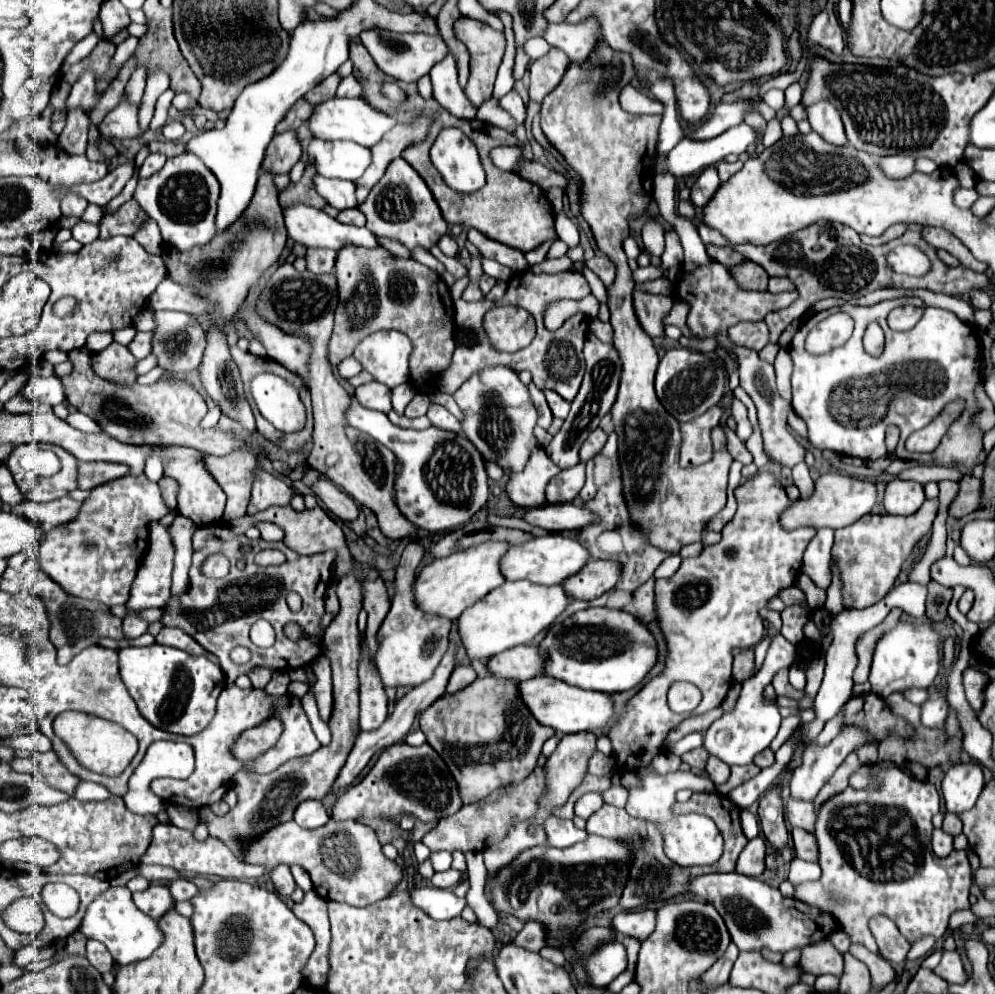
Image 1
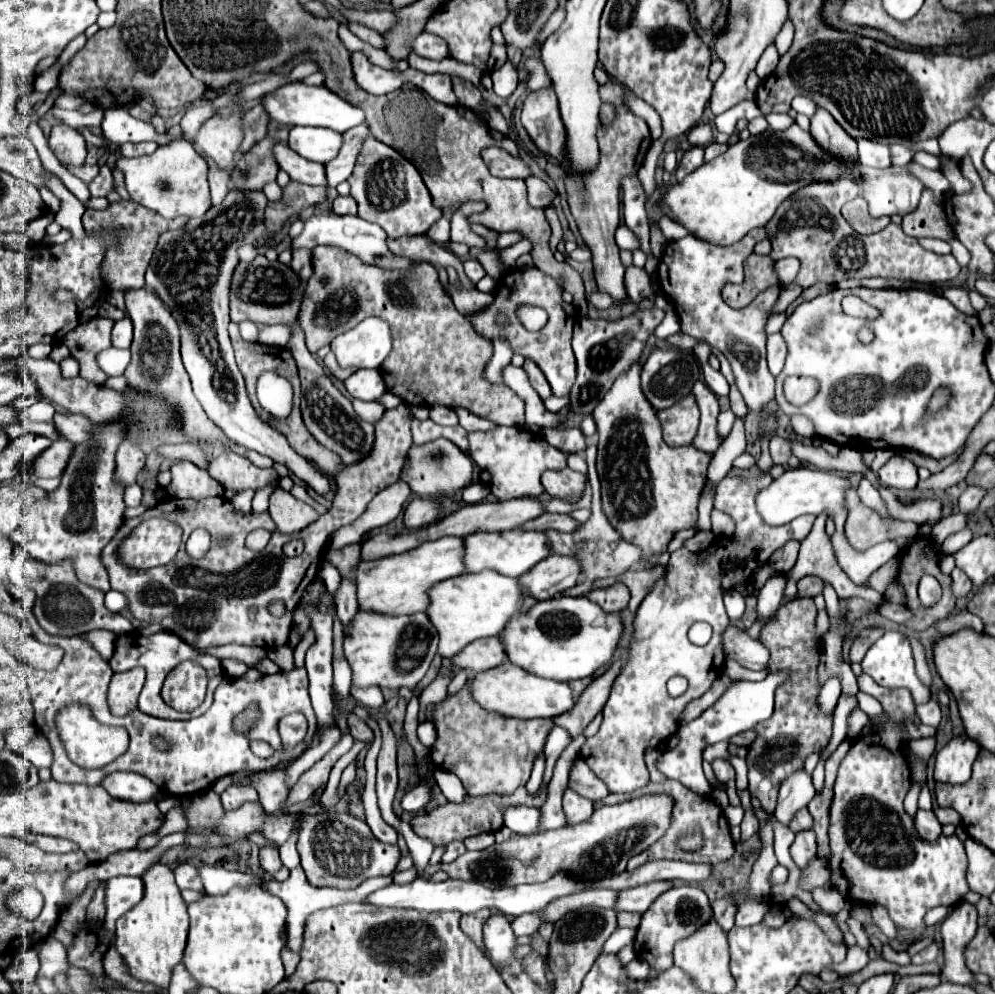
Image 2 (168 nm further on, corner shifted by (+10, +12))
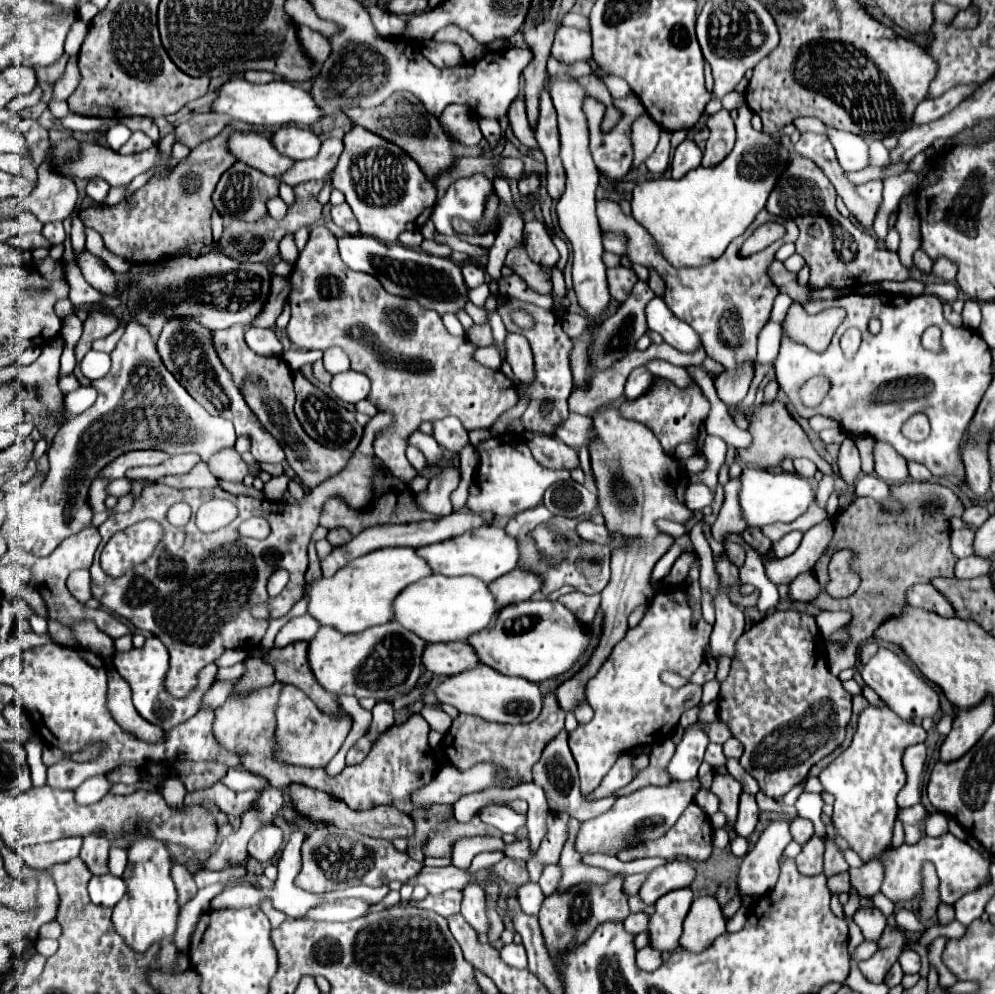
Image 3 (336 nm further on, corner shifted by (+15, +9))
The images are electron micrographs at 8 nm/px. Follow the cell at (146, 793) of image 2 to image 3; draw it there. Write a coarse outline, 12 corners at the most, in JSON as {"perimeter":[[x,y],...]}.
{"perimeter":[[94,776],[74,790],[78,804],[94,804],[110,790],[106,776]]}

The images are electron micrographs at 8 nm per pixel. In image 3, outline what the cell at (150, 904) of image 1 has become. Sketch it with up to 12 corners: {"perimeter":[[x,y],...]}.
{"perimeter":[[112,874],[92,876],[90,900],[100,906],[116,906],[126,884]]}

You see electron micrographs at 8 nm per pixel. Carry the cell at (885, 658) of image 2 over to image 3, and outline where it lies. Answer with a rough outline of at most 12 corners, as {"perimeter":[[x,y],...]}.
{"perimeter":[[890,648],[862,678],[900,718],[936,716],[940,694]]}

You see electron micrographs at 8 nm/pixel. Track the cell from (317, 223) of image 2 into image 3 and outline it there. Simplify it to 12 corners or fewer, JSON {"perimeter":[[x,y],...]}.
{"perimeter":[[372,236],[338,240],[348,268],[440,316],[468,302],[460,264]]}

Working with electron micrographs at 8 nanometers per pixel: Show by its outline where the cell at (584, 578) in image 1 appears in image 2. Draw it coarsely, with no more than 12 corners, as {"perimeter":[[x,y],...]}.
{"perimeter":[[549,555],[519,577],[535,599],[551,599],[577,585],[581,563]]}

